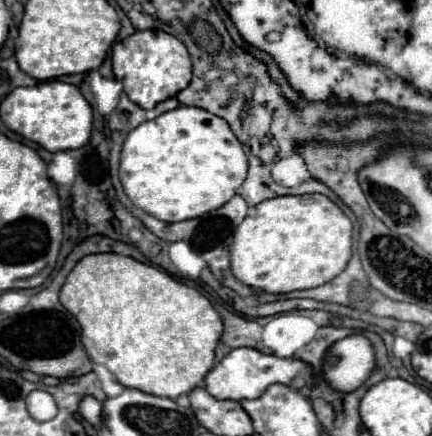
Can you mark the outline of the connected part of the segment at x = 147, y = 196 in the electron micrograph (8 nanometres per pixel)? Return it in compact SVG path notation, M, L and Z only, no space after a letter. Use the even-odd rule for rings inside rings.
M180 105L128 133L120 157L120 181L130 201L166 223L206 215L228 203L244 183L248 159L228 123L200 107Z

